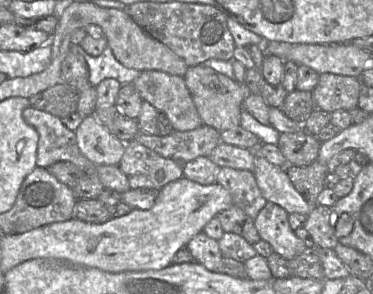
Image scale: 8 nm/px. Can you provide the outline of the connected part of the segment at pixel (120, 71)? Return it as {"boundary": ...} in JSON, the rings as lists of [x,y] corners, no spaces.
{"boundary":[[[73,46],[77,48],[83,58],[85,59],[88,70],[89,70],[89,83],[92,86],[97,86],[102,80],[107,78],[113,78],[118,80],[122,85],[123,84],[132,84],[134,80],[140,75],[141,71],[133,68],[127,68],[121,64],[113,54],[113,51],[109,46],[107,46],[104,51],[99,56],[91,56],[85,52],[80,46]]]}

